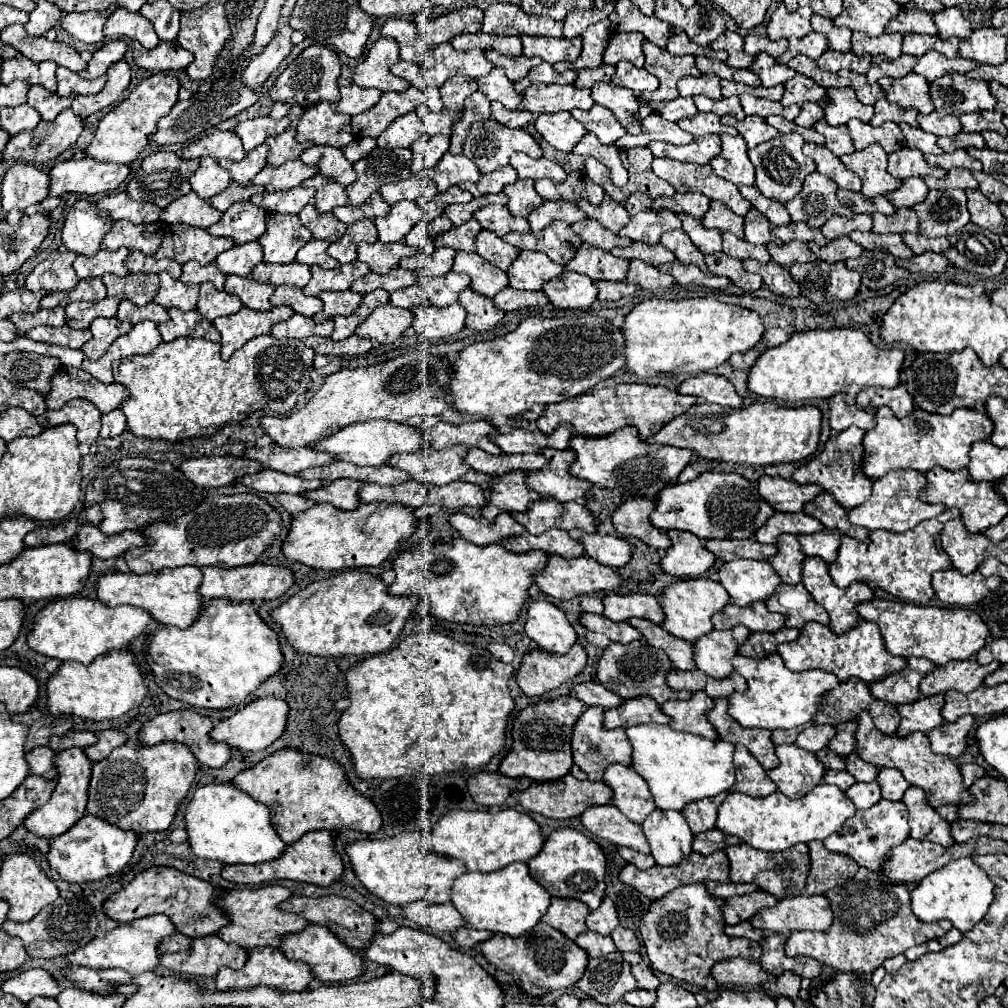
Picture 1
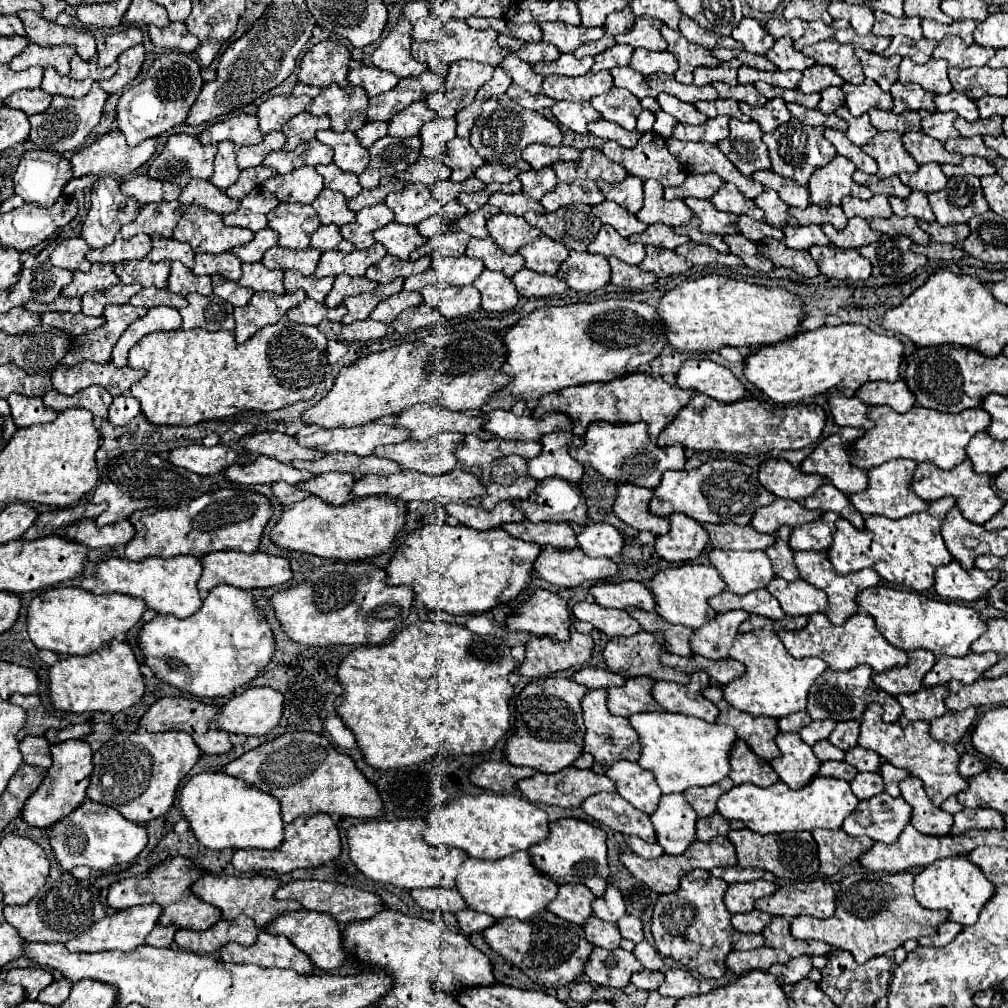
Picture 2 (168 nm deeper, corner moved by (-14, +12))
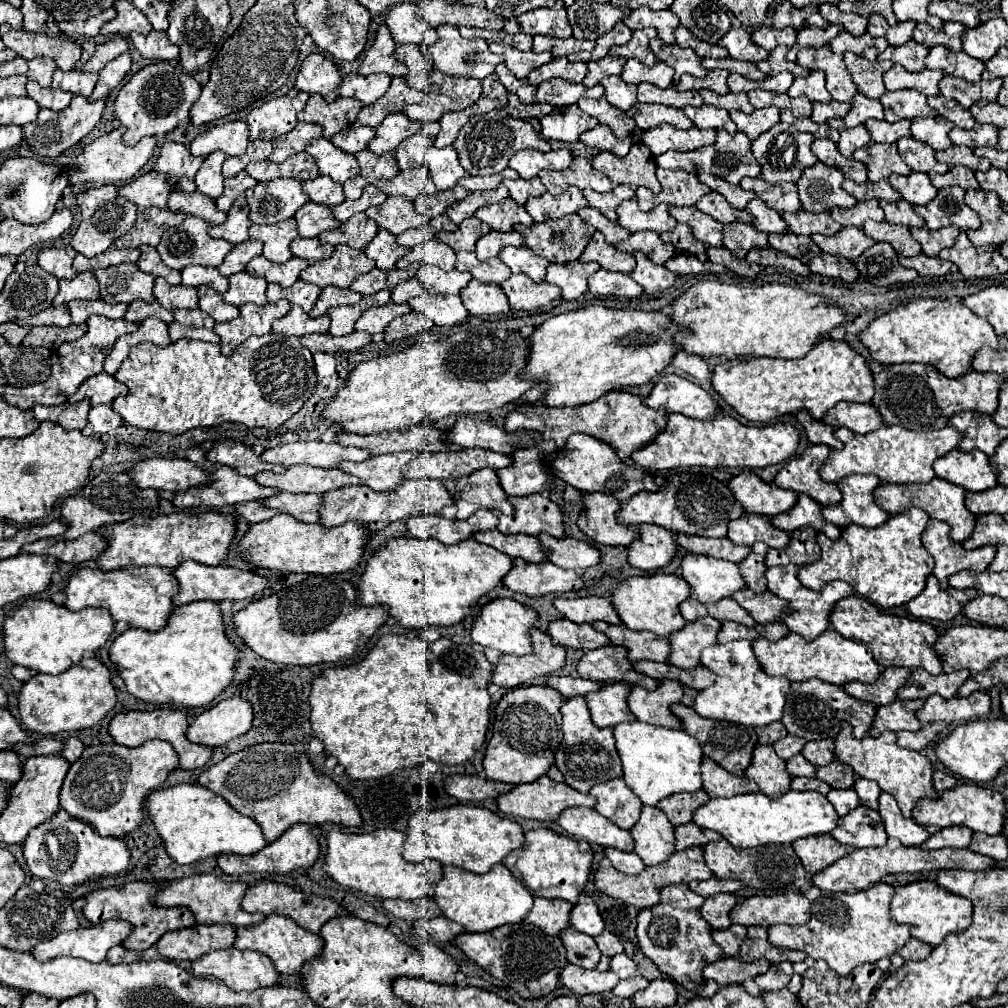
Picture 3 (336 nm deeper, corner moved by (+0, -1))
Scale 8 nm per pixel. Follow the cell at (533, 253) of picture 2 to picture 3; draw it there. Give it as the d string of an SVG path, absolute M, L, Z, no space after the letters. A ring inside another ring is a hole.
M508 246L500 252L498 256L504 264L510 266L510 270L514 274L526 274L530 276L532 280L536 282L542 282L544 280L544 274L546 274L546 266L548 266L548 260L534 254L530 248L526 246L520 246L520 248L514 248L514 246Z

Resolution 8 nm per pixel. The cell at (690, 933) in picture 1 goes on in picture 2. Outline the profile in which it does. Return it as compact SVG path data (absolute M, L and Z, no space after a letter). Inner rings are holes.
M696 869L680 879L678 891L660 895L652 915L652 935L656 941L656 949L662 955L700 973L702 977L722 979L726 975L724 957L730 951L748 951L762 947L762 935L742 935L740 931L734 931L730 923L730 913L724 905L726 887L726 881L712 877L708 871Z

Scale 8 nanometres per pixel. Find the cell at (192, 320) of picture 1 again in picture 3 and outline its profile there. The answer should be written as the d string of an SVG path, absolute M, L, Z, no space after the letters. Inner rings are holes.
M174 310L174 322L170 324L170 340L178 342L180 338L196 338L204 342L220 342L220 336L214 332L214 320L202 310Z

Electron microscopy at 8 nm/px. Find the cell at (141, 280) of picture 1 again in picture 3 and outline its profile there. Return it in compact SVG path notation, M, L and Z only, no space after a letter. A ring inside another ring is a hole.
M120 264L120 266L112 266L112 268L104 268L104 270L96 270L94 272L98 282L100 282L100 292L102 292L102 300L104 302L134 302L134 300L144 300L144 302L154 302L154 276L152 274L144 274L138 270L136 264Z

